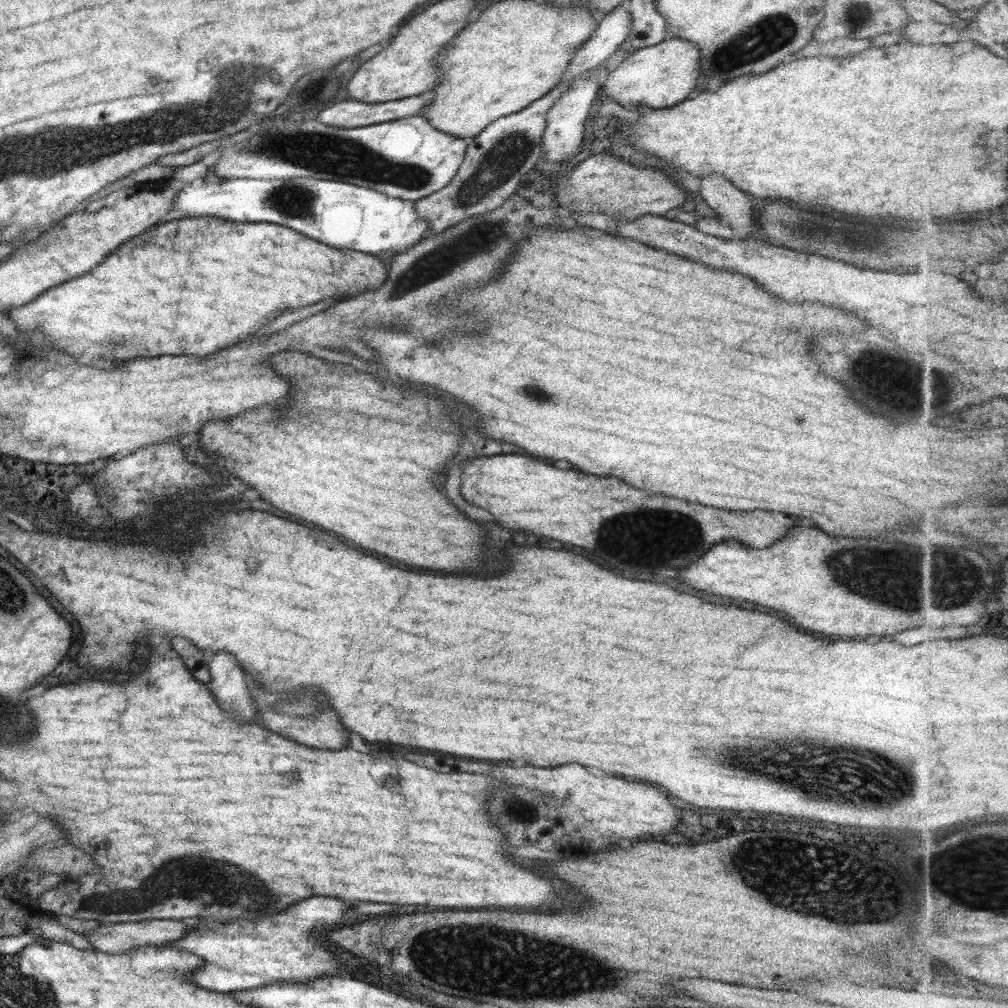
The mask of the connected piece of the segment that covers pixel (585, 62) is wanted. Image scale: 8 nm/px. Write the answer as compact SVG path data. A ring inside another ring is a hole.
M627 2L601 15L596 23L595 32L588 38L572 58L570 65L563 73L560 83L555 90L564 90L567 82L576 80L581 72L590 71L607 58L627 38L631 30L631 17L628 13Z

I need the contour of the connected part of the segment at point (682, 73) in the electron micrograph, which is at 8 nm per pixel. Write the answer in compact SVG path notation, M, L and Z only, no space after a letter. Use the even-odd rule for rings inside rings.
M667 37L657 44L631 52L609 75L602 77L602 92L606 98L613 98L617 104L629 110L675 106L698 90L697 82L702 73L699 59L700 52L693 43Z

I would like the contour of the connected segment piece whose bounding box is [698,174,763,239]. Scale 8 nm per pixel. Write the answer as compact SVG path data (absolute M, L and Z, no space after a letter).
M715 174L700 178L699 196L705 204L735 233L735 237L757 238L757 222L753 208L763 207L763 202L746 192L741 192L729 181Z

